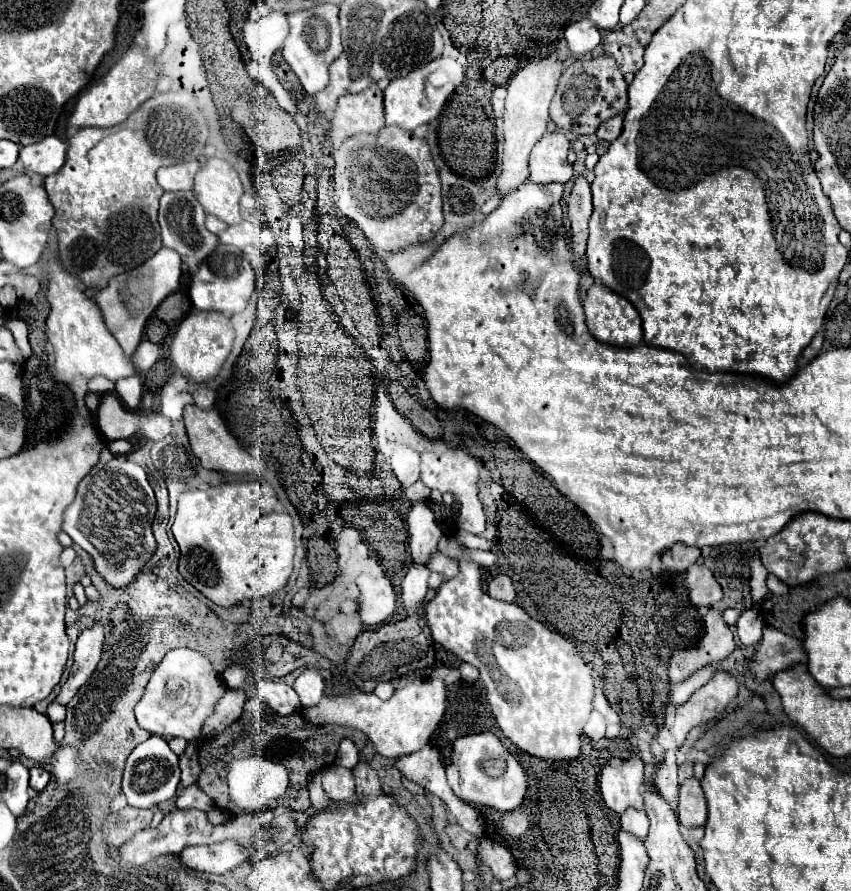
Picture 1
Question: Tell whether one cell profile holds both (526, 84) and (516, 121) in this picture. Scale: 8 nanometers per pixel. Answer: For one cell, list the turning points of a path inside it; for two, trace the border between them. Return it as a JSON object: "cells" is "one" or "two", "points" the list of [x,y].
{"cells":"one","points":[[528,105]]}

